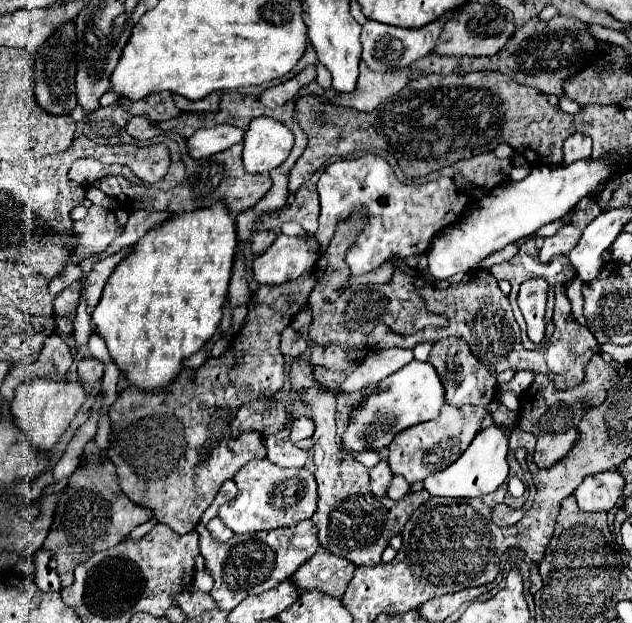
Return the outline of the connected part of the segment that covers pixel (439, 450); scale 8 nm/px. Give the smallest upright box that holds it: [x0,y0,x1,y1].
[387,401,519,483]

